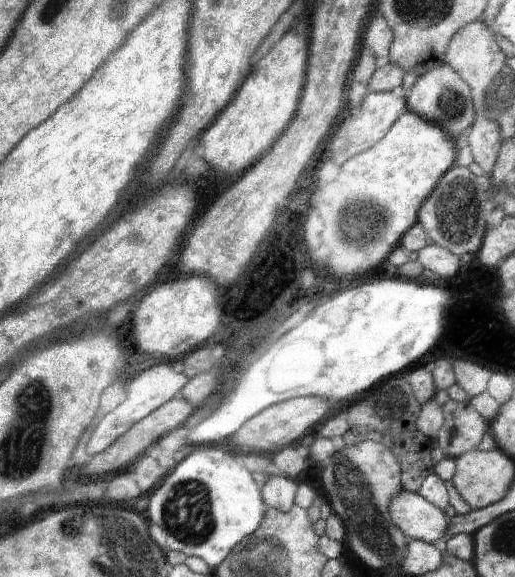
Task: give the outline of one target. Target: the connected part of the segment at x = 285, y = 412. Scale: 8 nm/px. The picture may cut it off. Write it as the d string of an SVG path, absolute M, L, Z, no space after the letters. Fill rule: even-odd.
M297 397L289 399L285 403L273 405L265 411L261 411L259 415L255 415L253 419L245 421L243 427L233 435L233 441L239 449L247 451L247 453L269 453L269 451L277 451L281 447L287 447L291 443L299 443L303 441L306 434L312 432L314 427L329 416L331 411L335 410L329 401L317 399L317 397Z

